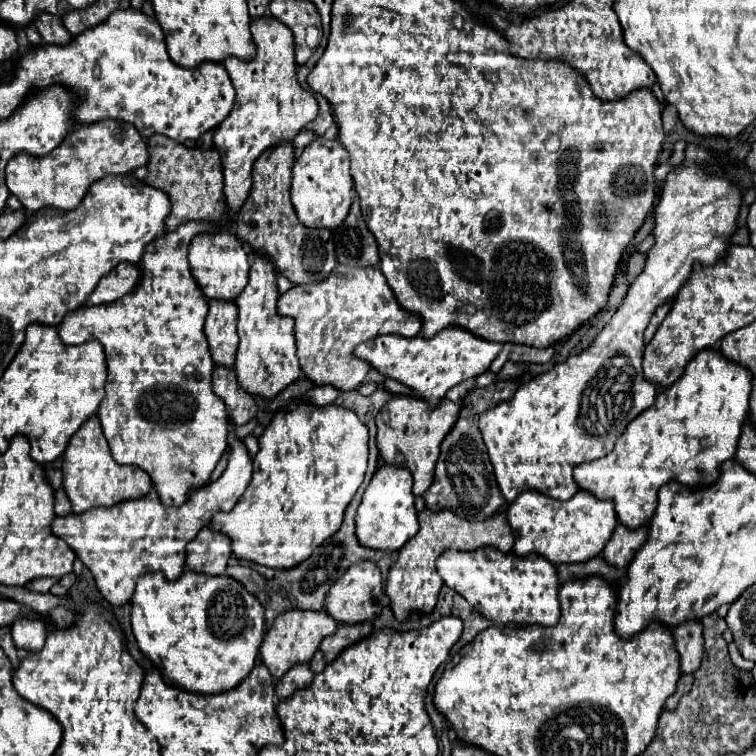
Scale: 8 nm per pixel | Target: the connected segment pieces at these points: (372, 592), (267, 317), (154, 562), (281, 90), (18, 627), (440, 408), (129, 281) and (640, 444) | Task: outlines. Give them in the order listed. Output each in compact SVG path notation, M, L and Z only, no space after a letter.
M358 561L356 565L348 567L346 573L330 587L326 595L326 609L328 613L340 623L362 623L380 615L384 607L384 583L380 567L372 565L372 561Z
M252 253L250 257L250 279L242 293L236 297L238 305L238 335L240 347L236 353L234 371L238 375L240 385L252 393L262 397L276 397L284 387L294 383L300 375L300 365L296 357L296 337L294 337L294 321L292 317L284 317L278 313L278 285L276 285L276 269L272 269L272 261L268 257L260 257Z
M228 421L228 465L224 473L208 485L196 487L188 493L186 503L178 507L166 507L160 503L156 487L140 499L128 499L114 507L96 507L82 515L56 517L52 531L62 537L92 571L100 593L112 605L124 605L132 599L136 579L142 573L162 571L170 581L178 579L184 571L184 549L196 533L210 525L216 511L228 511L244 495L252 479L252 457L242 439L236 435L236 425Z
M272 17L252 19L250 31L256 43L256 57L252 61L224 61L224 67L236 89L236 101L230 115L218 125L214 133L214 147L222 153L224 195L228 207L238 211L252 187L252 163L268 147L280 141L292 141L296 133L306 127L318 113L314 95L296 81L296 61L292 49L292 31Z
M40 613L36 617L20 617L20 621L14 621L12 625L12 637L14 645L18 649L28 649L28 651L40 651L40 647L46 641L46 623Z
M396 395L386 403L386 407L376 417L376 425L378 425L376 443L380 449L380 457L386 463L394 463L396 455L404 455L406 459L404 463L412 471L412 477L414 477L414 489L412 489L414 495L422 495L432 483L432 473L440 455L440 443L444 441L444 437L456 423L458 411L460 407L448 399L440 401L436 409L428 409L428 405L424 405L424 401L416 397Z
M128 261L120 263L112 273L108 273L108 277L104 277L104 281L98 283L92 297L88 297L86 305L112 303L120 299L124 297L124 293L130 293L136 287L138 279L140 279L138 263L128 263Z
M702 349L696 353L696 357L692 357L692 361L688 361L682 377L658 393L648 411L640 413L632 423L628 423L626 431L606 457L576 465L574 477L578 487L592 491L598 499L612 499L622 525L646 525L654 515L658 489L664 483L676 479L684 485L696 487L700 481L716 481L720 465L734 458L740 429L748 419L748 389L752 389L752 377L748 377L748 369L740 369L740 365L724 361L716 349Z

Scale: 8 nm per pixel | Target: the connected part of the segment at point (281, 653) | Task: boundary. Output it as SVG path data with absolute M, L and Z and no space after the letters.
M306 609L284 611L280 617L274 619L270 631L264 637L264 643L260 647L262 663L270 669L274 679L280 679L294 665L308 663L312 659L312 655L316 653L322 637L332 635L336 629L338 629L336 621L332 621L332 617L328 617L328 613L324 613L324 609L320 609L320 611L306 611Z

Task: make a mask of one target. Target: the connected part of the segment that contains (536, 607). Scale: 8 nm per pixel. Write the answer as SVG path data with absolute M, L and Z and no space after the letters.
M492 547L474 551L446 549L436 559L436 569L444 583L460 593L486 619L520 625L556 625L560 619L556 565L538 553L516 557L514 553L500 553Z

